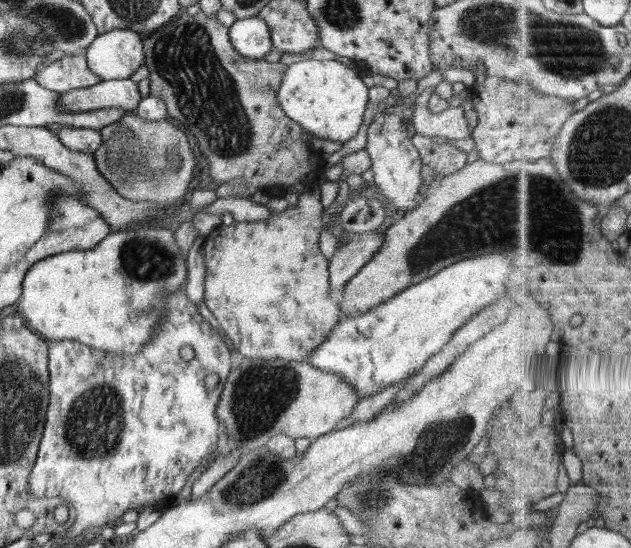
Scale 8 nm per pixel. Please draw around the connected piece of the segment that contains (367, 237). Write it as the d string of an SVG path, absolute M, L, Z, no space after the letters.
M365 231L363 233L343 232L338 236L338 247L329 260L330 294L332 300L340 302L343 287L356 276L381 247L384 233Z

